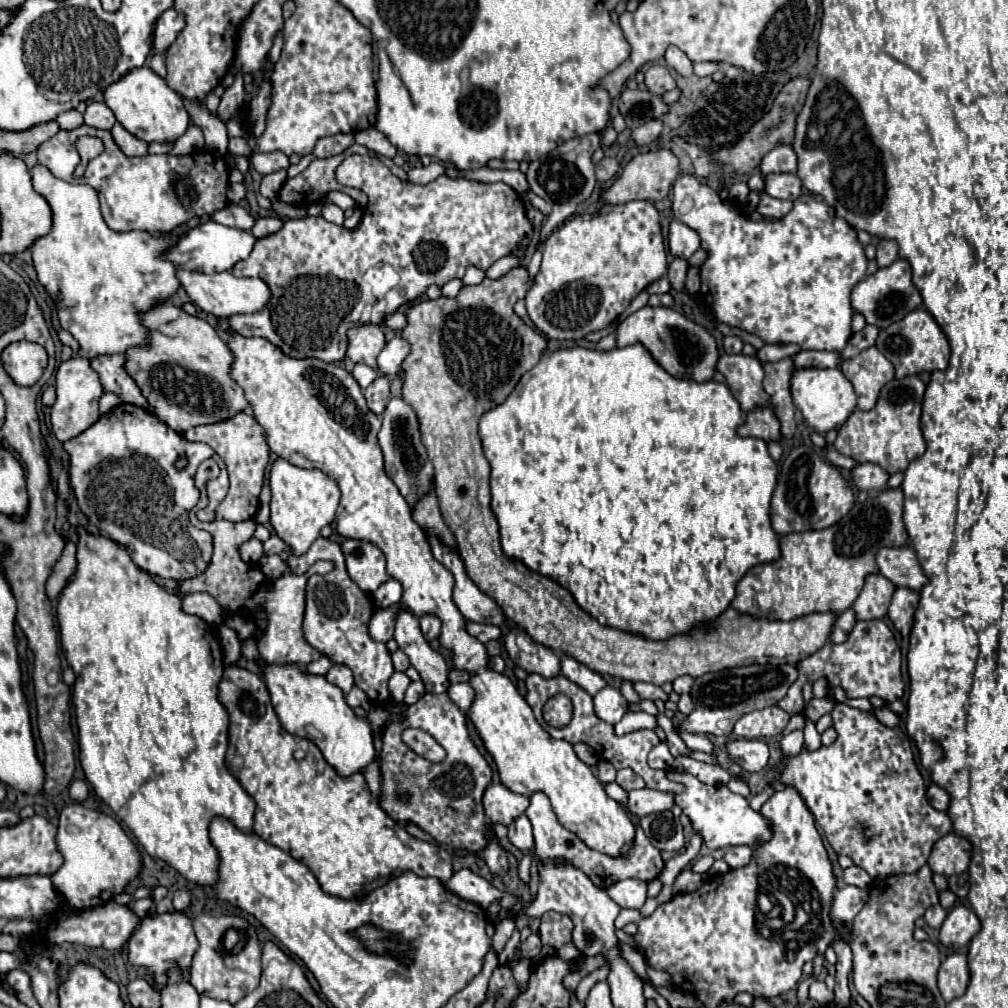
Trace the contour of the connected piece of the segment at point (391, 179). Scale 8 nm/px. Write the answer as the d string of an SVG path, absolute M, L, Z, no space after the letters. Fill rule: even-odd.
M360 154L344 158L344 162L336 169L335 176L340 184L360 188L368 196L368 206L358 228L346 230L344 226L336 226L326 222L324 218L312 216L286 220L282 230L256 240L250 256L246 260L240 260L232 268L234 276L258 276L272 290L272 298L264 306L264 310L256 314L230 316L232 328L242 336L262 336L274 342L278 348L282 348L284 354L290 354L292 358L312 356L324 362L342 360L346 356L346 330L350 326L380 326L386 314L392 314L394 310L398 310L398 306L424 294L430 284L442 286L452 278L462 278L464 270L472 264L486 270L494 260L506 256L518 244L528 244L526 234L532 232L520 194L504 182L484 184L466 178L438 176L434 182L418 186L390 174L390 170L376 156ZM384 264L390 264L394 268L394 272L398 274L398 284L378 298L372 292L372 286L364 282L364 274L368 272L368 268L380 268Z

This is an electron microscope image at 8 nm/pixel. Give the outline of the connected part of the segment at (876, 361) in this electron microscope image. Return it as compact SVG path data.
M876 346L862 350L856 358L844 360L840 370L854 386L860 410L872 410L882 386L894 378L894 366L890 366L890 360Z

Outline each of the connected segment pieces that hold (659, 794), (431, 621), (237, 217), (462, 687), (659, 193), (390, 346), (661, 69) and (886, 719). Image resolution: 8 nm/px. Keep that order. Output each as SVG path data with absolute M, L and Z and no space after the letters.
M632 790L628 794L628 810L636 816L648 816L662 810L670 810L674 806L674 792L662 792L662 790Z
M430 614L420 616L420 628L422 628L424 638L432 642L432 640L438 638L438 634L440 634L440 620L438 620L436 616L430 616Z
M228 204L220 212L212 214L212 220L218 224L224 224L224 226L240 228L240 230L252 230L252 226L254 226L254 218L238 204Z
M452 684L446 694L462 712L466 712L474 700L474 690L470 684Z
M660 148L656 152L644 152L634 156L622 170L622 174L614 180L614 184L602 192L600 200L604 204L624 204L630 200L650 200L658 202L668 196L668 190L672 188L672 182L678 176L678 158L672 154L670 148Z
M394 336L390 342L386 342L386 346L382 348L382 352L378 354L376 368L382 374L388 374L390 378L394 378L394 376L398 376L402 358L406 358L406 354L410 354L410 344L402 342L402 338Z
M654 64L646 70L646 78L644 78L644 84L648 88L648 92L660 96L668 90L672 90L676 84L674 84L674 78L672 74L668 72L666 66L660 66L660 64Z
M882 706L882 708L874 708L874 716L886 724L886 726L898 726L898 716L888 708L888 706Z

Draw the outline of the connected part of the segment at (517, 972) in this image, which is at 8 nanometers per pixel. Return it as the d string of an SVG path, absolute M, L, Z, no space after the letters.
M520 958L514 966L512 966L512 972L514 972L514 978L518 980L518 984L524 988L526 982L528 982L528 976L530 976L530 966L532 966L532 960L528 958Z

